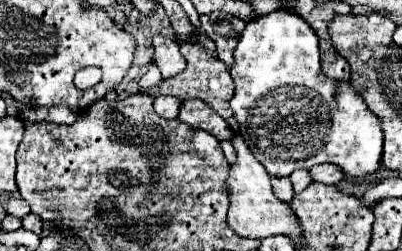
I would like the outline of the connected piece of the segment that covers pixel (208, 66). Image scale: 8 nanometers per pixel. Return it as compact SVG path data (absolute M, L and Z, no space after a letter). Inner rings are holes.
M184 43L182 45L182 55L184 55L184 59L188 63L186 69L180 71L178 75L174 75L174 79L162 79L160 85L146 89L146 93L152 95L152 97L158 97L158 95L174 95L180 101L200 99L200 101L208 103L218 115L222 115L224 119L230 119L232 117L232 109L230 109L228 101L234 95L234 83L232 83L228 65L222 63L216 55L208 53L204 47L198 47L194 43Z

